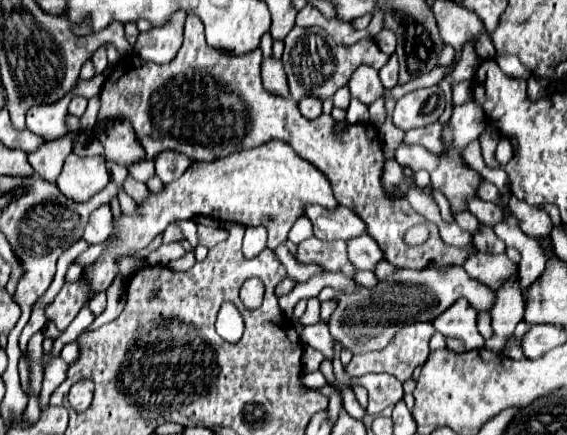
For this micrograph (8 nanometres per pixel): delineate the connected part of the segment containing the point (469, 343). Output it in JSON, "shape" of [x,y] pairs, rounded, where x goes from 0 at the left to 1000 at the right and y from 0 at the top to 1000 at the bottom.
{"shape":[[[813,685],[778,726],[771,726],[764,736],[764,754],[785,777],[813,782],[820,791],[820,805],[841,805],[855,791],[841,759],[841,717],[827,703],[820,685]]]}

